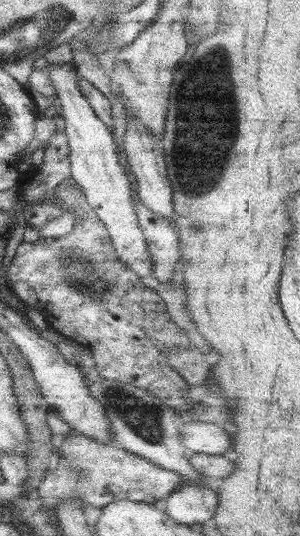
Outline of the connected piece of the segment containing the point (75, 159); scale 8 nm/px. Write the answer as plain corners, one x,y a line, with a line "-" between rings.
68,63
50,65
47,71
61,107
58,115
64,123
63,133
68,145
70,178
76,187
79,187
91,211
104,225
119,261
137,278
151,277
151,260
135,215
135,197
129,187
121,155
116,153
112,130
95,115
86,97
81,95
78,79
71,69
72,63

